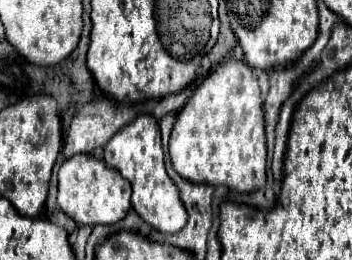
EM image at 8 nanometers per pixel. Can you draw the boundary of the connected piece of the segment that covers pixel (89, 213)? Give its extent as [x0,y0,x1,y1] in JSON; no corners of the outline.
[58,155,132,225]

